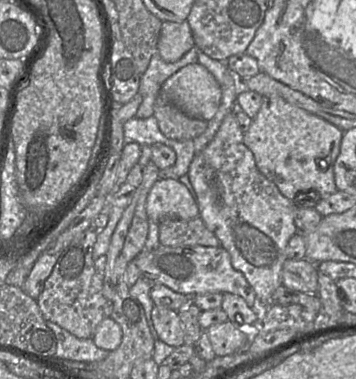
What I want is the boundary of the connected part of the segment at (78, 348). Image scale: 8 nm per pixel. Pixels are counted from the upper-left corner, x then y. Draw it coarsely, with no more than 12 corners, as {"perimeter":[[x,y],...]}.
{"perimeter":[[53,322],[57,340],[52,357],[89,363],[110,352],[92,338],[77,338]]}

